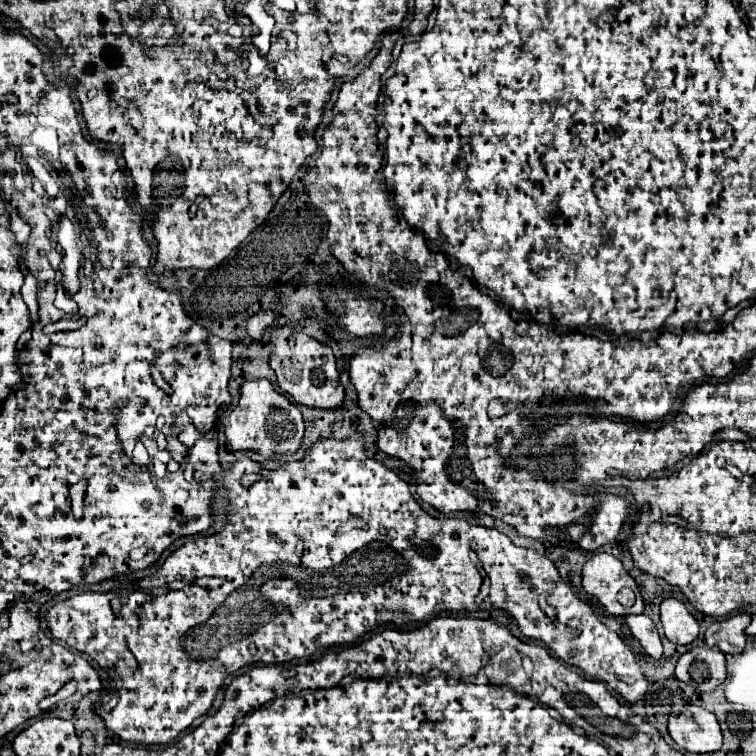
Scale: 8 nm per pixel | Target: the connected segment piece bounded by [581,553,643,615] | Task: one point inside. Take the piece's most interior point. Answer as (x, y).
(603, 576)

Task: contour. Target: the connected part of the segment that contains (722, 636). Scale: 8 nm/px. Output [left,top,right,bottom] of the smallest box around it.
[705,613,749,653]

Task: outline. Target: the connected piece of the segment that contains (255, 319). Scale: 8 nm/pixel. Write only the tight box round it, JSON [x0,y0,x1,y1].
[247,311,275,341]

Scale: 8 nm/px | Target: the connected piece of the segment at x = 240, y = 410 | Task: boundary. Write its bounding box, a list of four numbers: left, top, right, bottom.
[225,379,303,459]

